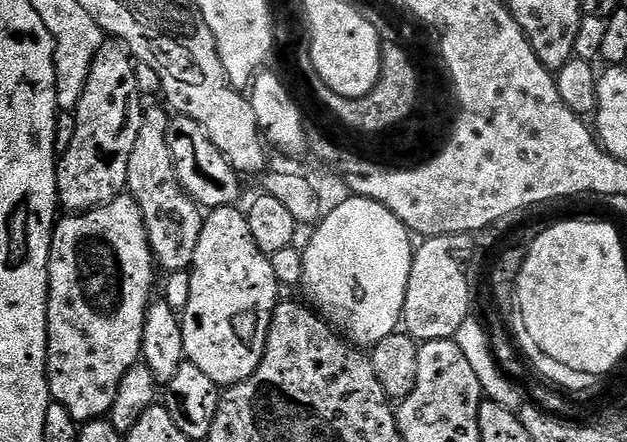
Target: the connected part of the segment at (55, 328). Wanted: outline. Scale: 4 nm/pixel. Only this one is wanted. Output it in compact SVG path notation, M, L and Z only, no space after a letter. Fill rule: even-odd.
M128 194L94 211L66 214L54 226L49 254L49 393L77 424L108 416L119 381L141 359L143 325L157 275L143 213Z

